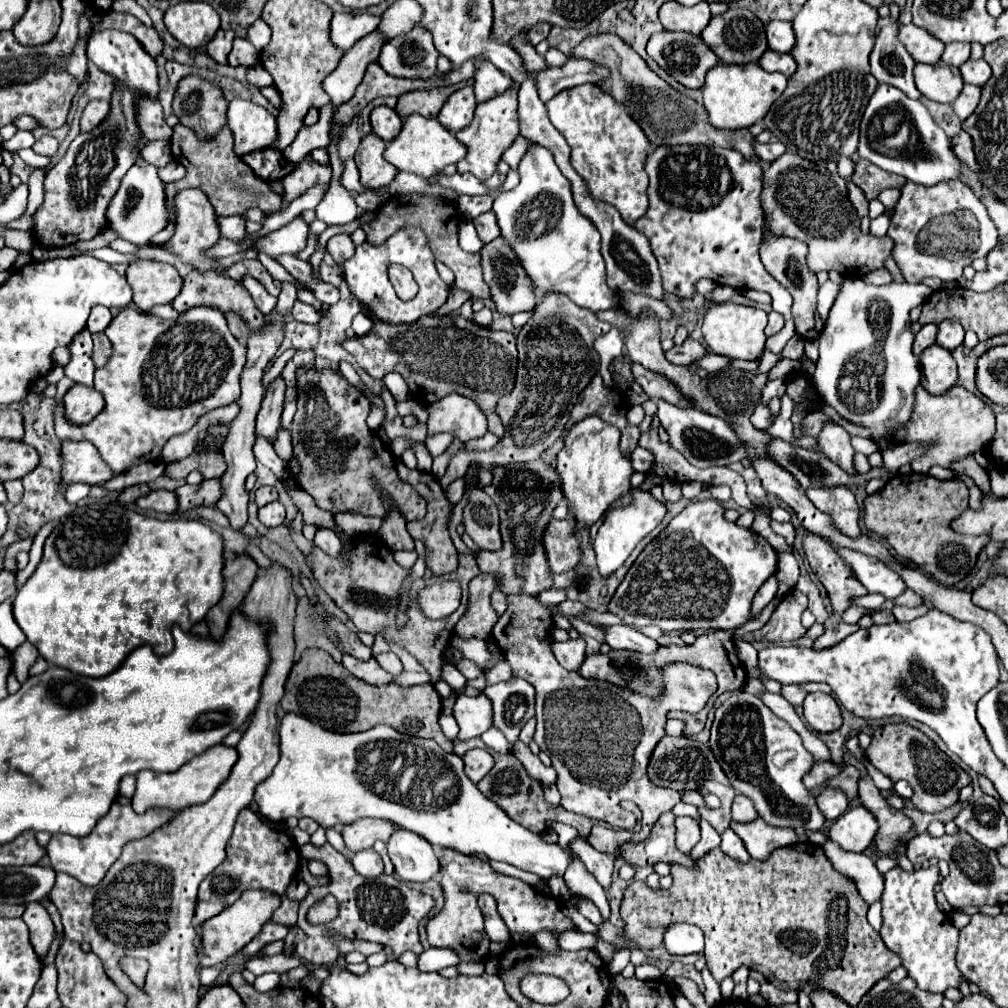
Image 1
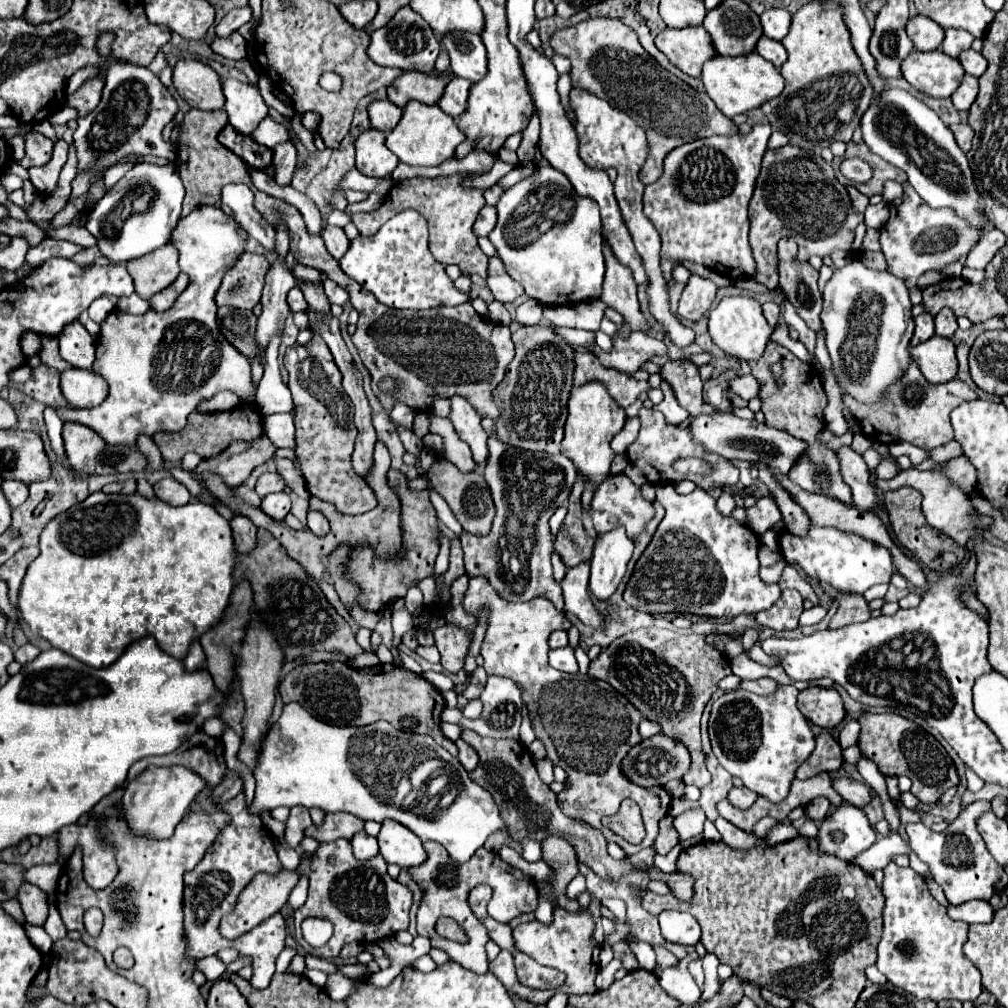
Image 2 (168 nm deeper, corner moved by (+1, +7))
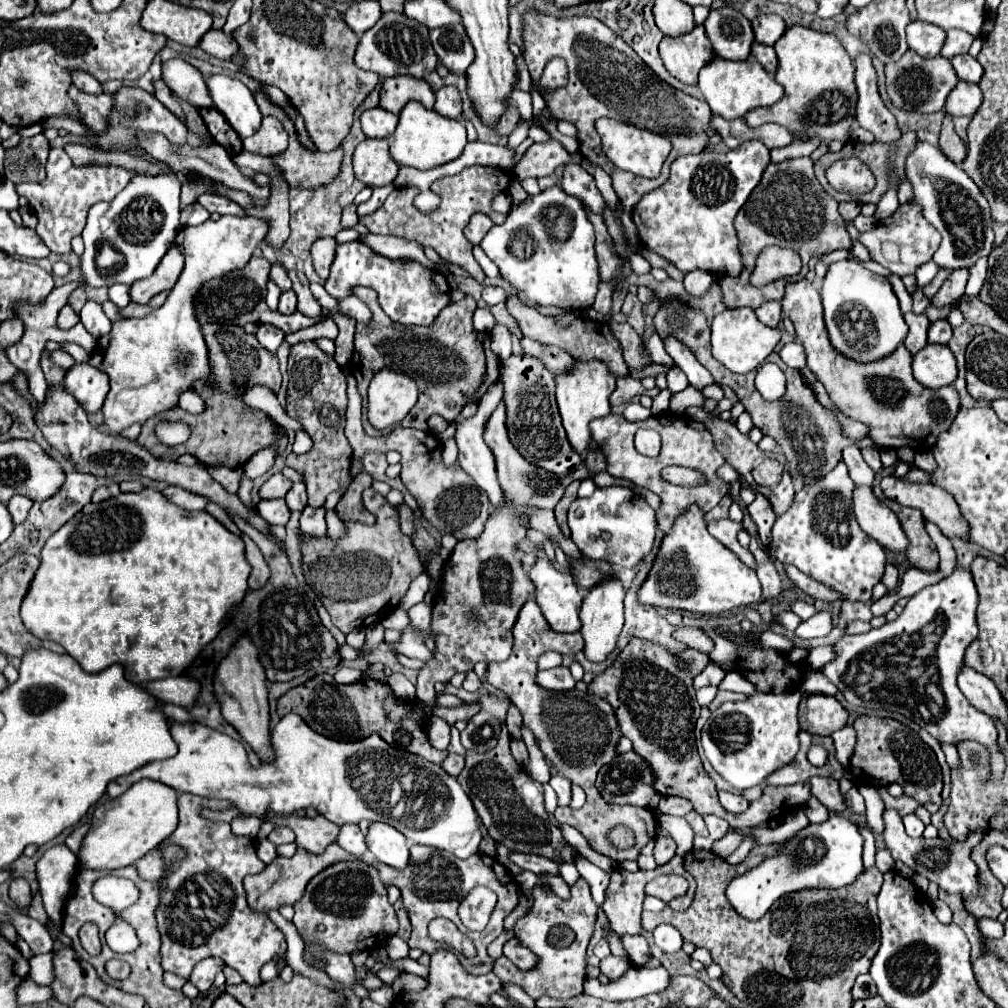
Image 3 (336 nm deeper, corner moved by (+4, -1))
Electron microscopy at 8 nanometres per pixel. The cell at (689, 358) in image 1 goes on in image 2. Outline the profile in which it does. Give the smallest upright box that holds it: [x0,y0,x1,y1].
[590,333,668,375]

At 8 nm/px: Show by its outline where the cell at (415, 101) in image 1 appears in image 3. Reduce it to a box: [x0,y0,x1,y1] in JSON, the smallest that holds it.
[379,77,435,113]

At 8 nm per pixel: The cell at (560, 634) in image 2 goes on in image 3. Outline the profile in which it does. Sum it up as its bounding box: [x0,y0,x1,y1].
[539,651,561,671]

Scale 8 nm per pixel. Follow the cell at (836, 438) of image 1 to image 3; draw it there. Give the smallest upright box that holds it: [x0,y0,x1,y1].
[853,487,909,553]

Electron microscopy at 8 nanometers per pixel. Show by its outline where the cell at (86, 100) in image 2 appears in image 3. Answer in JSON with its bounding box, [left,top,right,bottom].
[71,69,101,95]

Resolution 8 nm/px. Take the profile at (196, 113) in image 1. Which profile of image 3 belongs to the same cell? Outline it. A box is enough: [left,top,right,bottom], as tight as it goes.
[163,59,213,107]

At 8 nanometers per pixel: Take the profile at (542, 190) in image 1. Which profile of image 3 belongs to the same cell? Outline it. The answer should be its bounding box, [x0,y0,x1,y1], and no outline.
[481,187,599,309]

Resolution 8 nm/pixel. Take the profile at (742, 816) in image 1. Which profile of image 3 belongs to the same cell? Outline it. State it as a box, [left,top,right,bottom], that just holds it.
[719,791,749,813]

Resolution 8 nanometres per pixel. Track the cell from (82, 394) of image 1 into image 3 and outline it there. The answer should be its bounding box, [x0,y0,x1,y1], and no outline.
[65,363,109,413]

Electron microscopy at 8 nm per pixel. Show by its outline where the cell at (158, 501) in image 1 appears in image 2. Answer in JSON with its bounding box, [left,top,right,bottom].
[154,477,192,505]

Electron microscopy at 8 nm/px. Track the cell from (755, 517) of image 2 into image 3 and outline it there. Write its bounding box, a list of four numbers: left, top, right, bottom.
[747,493,777,545]

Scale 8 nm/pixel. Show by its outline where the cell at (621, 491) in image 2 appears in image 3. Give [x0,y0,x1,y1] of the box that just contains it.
[569,487,657,567]

